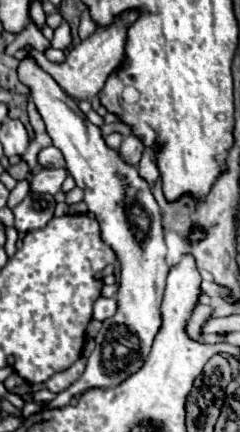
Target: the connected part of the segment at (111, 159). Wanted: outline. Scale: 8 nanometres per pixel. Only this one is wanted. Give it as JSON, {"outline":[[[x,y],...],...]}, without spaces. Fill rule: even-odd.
{"outline":[[[26,58],[20,62],[18,68],[20,80],[30,88],[32,100],[38,108],[38,112],[44,118],[46,130],[52,138],[52,144],[62,152],[66,170],[76,180],[76,186],[84,190],[84,202],[88,204],[88,210],[96,216],[100,224],[100,238],[106,246],[110,246],[120,262],[120,274],[118,274],[118,292],[116,292],[116,304],[118,310],[112,318],[106,318],[102,322],[100,332],[96,334],[96,348],[88,356],[86,372],[80,376],[78,382],[74,382],[68,390],[60,392],[48,406],[50,408],[62,408],[70,402],[70,398],[81,395],[90,388],[114,388],[126,376],[138,372],[142,368],[146,356],[150,354],[150,344],[154,342],[154,332],[158,332],[160,324],[160,304],[162,304],[162,292],[166,284],[166,244],[164,244],[164,230],[162,230],[162,214],[160,206],[156,204],[150,184],[138,174],[138,168],[132,164],[126,164],[122,156],[108,148],[102,130],[94,126],[86,114],[80,112],[74,98],[70,98],[50,74],[40,70],[32,58]],[[130,202],[138,202],[146,216],[150,218],[150,230],[144,236],[144,240],[136,240],[132,224],[126,218]]]}

